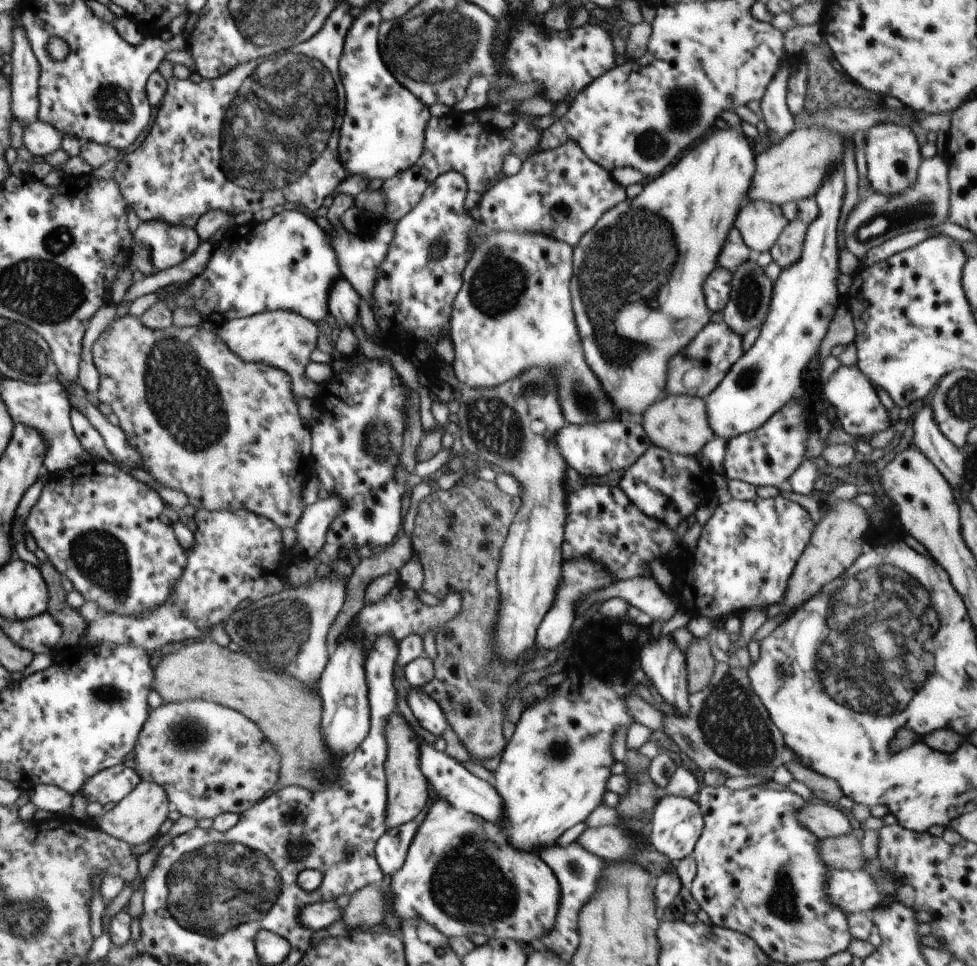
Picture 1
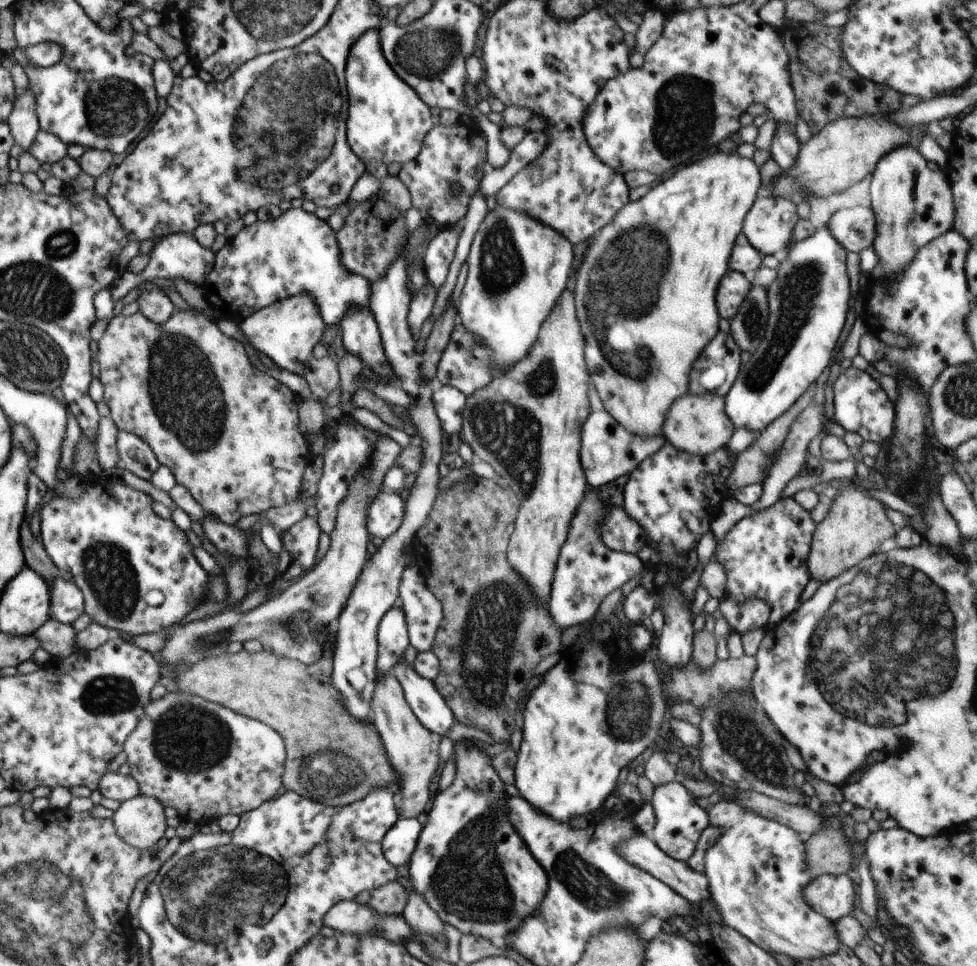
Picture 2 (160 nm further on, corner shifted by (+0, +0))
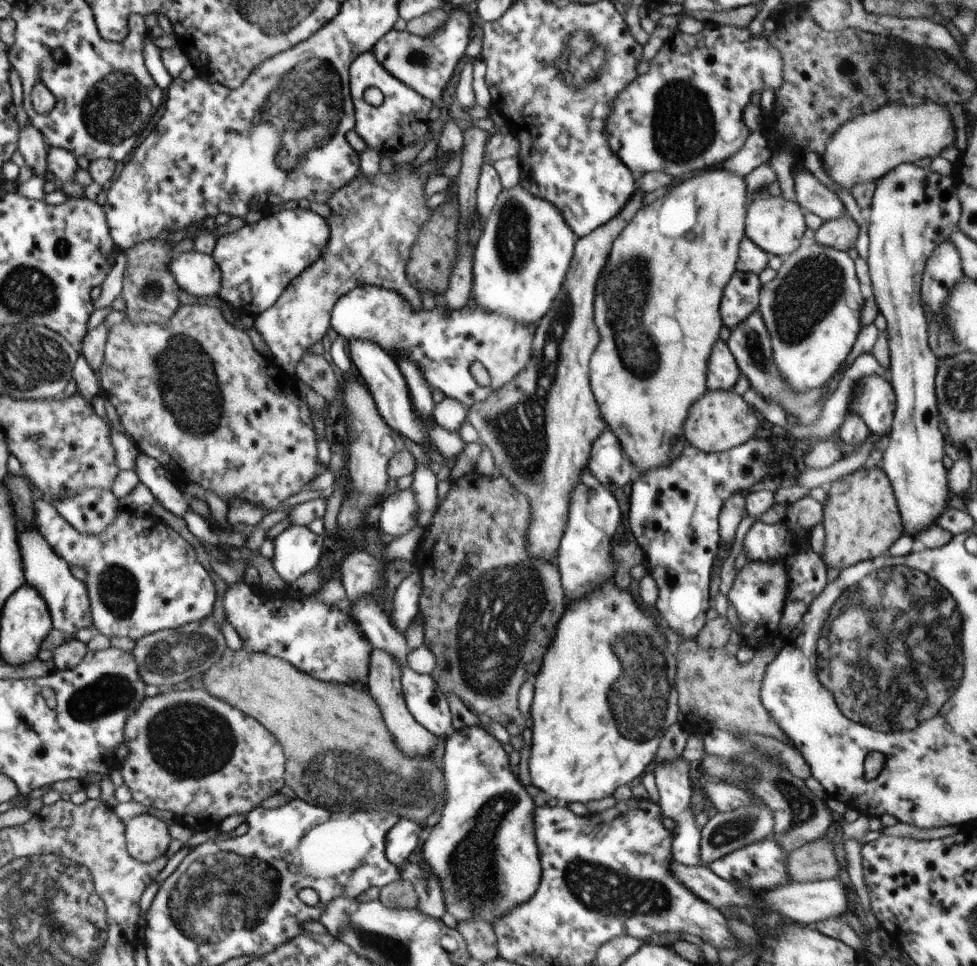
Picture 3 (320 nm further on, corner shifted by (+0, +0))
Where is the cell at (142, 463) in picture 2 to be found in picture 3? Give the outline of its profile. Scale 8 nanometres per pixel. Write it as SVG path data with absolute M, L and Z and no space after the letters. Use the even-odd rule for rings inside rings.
M140 451L136 458L134 472L136 472L139 482L142 482L152 492L156 501L162 503L162 506L174 516L184 519L184 514L188 512L189 502L170 480L170 475L158 463L158 460Z

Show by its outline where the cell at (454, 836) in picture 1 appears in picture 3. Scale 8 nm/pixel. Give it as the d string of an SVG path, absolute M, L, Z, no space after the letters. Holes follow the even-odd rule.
M481 725L453 730L441 742L439 753L444 762L447 799L440 822L432 829L421 850L422 856L442 881L446 912L457 921L480 917L491 924L496 917L530 900L538 890L542 869L534 831L533 814L537 806L515 777L511 758L502 743Z

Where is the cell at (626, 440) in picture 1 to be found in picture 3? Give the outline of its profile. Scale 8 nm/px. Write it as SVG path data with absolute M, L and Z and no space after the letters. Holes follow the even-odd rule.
M606 426L594 440L587 463L588 472L612 493L638 478L638 470L630 464L620 446L616 434Z

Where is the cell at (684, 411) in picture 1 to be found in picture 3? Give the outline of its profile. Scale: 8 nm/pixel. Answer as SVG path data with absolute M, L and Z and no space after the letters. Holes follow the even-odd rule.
M708 389L692 406L688 420L684 422L684 436L688 438L688 444L697 450L720 453L753 439L758 426L755 408L748 405L743 396L739 396L734 390Z

